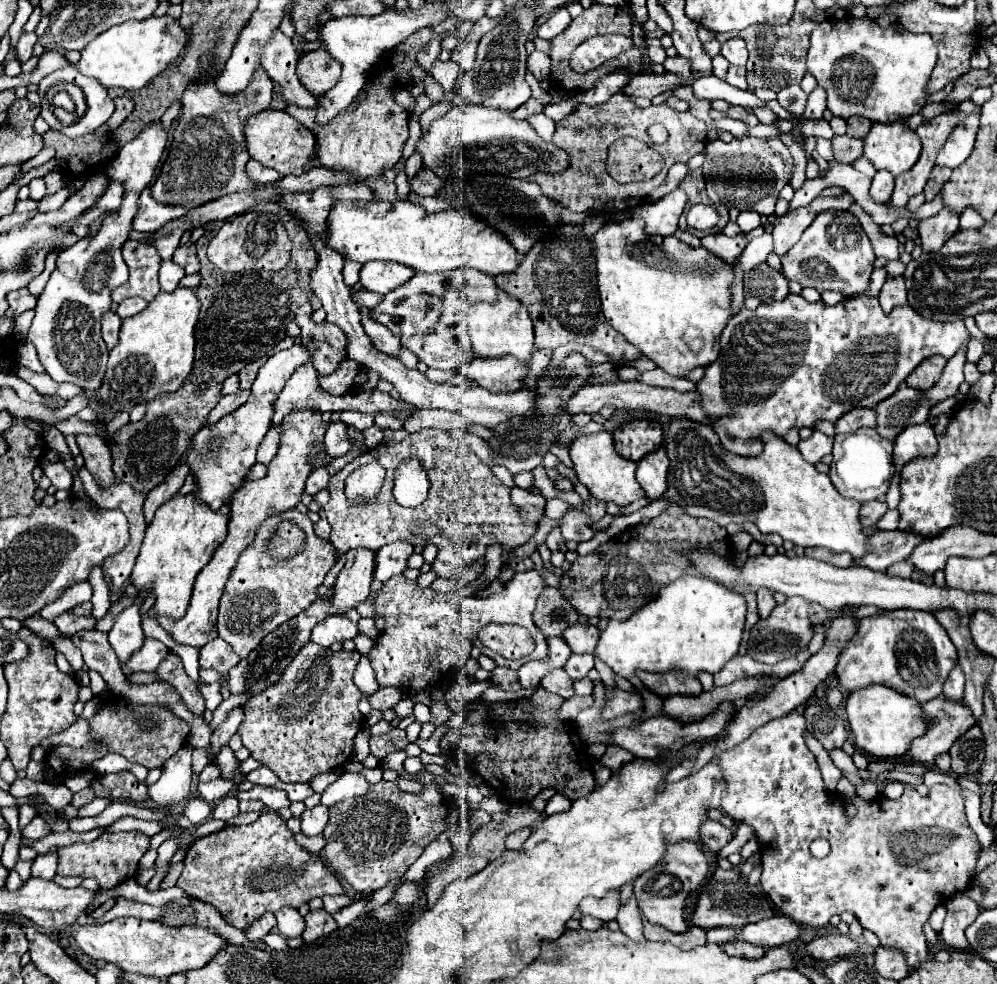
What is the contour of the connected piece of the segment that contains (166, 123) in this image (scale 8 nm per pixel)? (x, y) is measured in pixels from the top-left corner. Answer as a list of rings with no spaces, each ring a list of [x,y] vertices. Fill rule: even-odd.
[[[175,103],[161,117],[160,122],[166,132],[170,130],[172,123],[178,117],[180,110],[181,103]]]

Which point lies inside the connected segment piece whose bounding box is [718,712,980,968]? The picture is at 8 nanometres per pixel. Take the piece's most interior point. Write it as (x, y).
(894, 861)

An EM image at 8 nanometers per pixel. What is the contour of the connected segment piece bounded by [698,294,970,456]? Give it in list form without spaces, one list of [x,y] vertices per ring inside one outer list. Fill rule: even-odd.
[[[788,294],[786,300],[782,302],[774,302],[774,304],[762,304],[760,308],[756,310],[746,310],[742,308],[736,316],[730,318],[728,326],[722,330],[720,334],[720,356],[714,364],[710,364],[706,368],[706,376],[698,382],[698,392],[702,396],[702,408],[710,414],[710,418],[714,420],[712,422],[712,428],[718,432],[724,448],[732,454],[740,454],[740,456],[758,456],[762,452],[762,442],[758,440],[760,434],[764,430],[772,430],[776,432],[778,436],[784,436],[790,428],[812,428],[814,422],[818,420],[830,420],[830,422],[836,422],[840,416],[844,416],[844,412],[848,412],[848,408],[874,408],[878,402],[882,402],[884,398],[892,396],[900,384],[906,380],[906,376],[928,356],[934,356],[934,354],[940,354],[944,358],[950,358],[956,354],[956,350],[966,344],[970,340],[970,334],[964,326],[962,320],[956,320],[956,322],[948,322],[948,324],[932,324],[932,320],[924,320],[918,312],[914,312],[912,306],[900,306],[900,308],[894,308],[890,314],[884,314],[880,304],[878,304],[878,298],[874,296],[858,296],[858,298],[848,298],[848,300],[840,300],[836,306],[826,306],[824,302],[808,302],[804,300],[802,296],[796,296],[796,294]],[[726,434],[732,434],[734,440],[728,440]]]

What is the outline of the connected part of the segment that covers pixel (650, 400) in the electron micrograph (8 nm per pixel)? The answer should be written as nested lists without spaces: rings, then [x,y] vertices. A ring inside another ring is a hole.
[[[616,382],[616,384],[592,384],[582,388],[580,392],[576,392],[576,396],[568,402],[568,410],[570,414],[594,414],[598,412],[604,404],[612,404],[616,408],[626,408],[626,410],[652,410],[664,416],[682,416],[682,418],[690,418],[694,422],[704,422],[708,424],[708,416],[704,416],[704,410],[700,408],[700,396],[696,396],[696,392],[678,392],[672,388],[656,388],[656,386],[648,386],[642,382]]]

